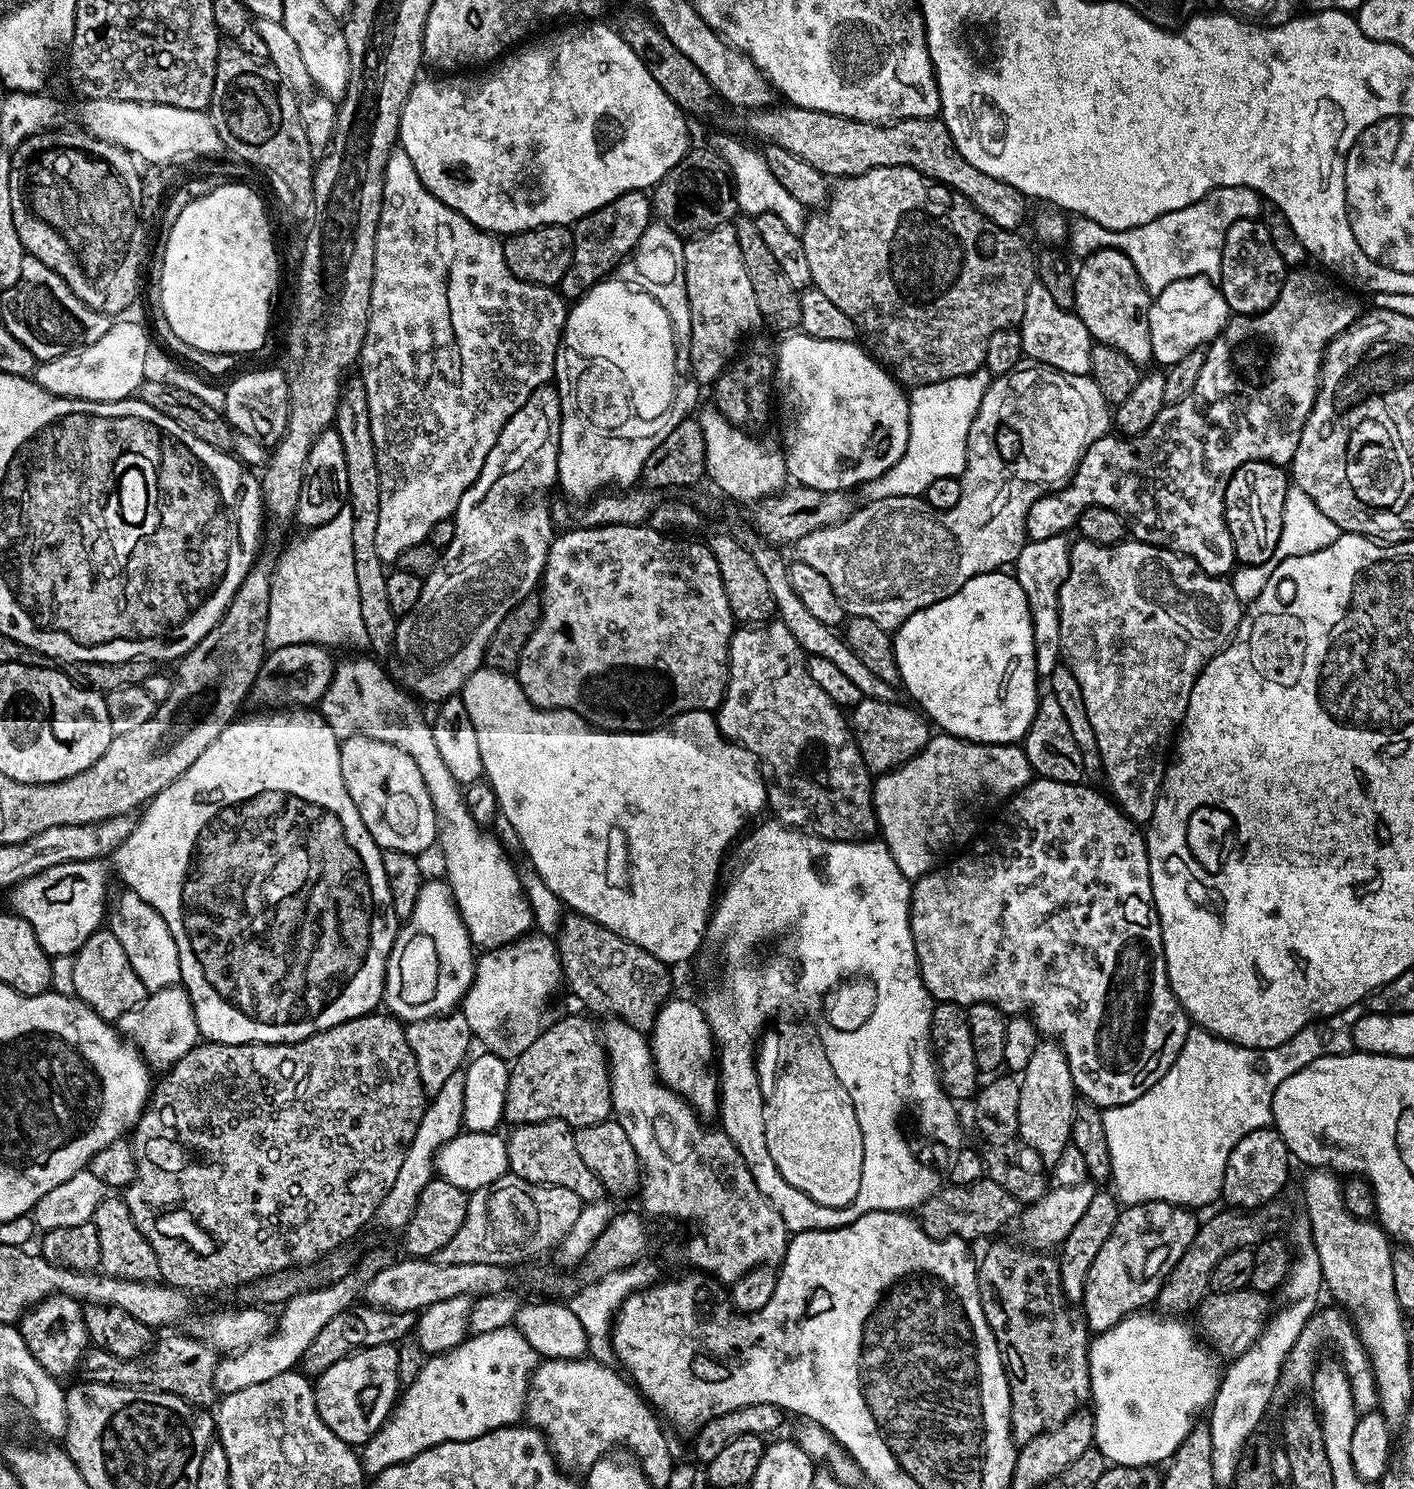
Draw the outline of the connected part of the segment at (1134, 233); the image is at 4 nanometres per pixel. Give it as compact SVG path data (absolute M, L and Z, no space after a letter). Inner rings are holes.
M1230 186L1229 188L1215 188L1212 192L1205 192L1198 202L1194 202L1177 212L1162 214L1158 218L1154 218L1154 222L1146 222L1137 228L1118 230L1117 232L1107 228L1104 232L1100 232L1102 226L1098 226L1098 222L1080 224L1076 219L1073 219L1068 230L1066 244L1067 247L1072 247L1077 252L1077 257L1080 258L1089 256L1091 252L1096 252L1100 248L1117 248L1126 254L1126 258L1130 258L1130 262L1134 262L1134 270L1138 270L1146 290L1150 294L1155 294L1166 290L1166 286L1170 286L1170 282L1178 282L1182 278L1190 278L1191 276L1219 277L1226 230L1230 230L1230 226L1239 220L1251 220L1259 217L1261 201L1255 188Z

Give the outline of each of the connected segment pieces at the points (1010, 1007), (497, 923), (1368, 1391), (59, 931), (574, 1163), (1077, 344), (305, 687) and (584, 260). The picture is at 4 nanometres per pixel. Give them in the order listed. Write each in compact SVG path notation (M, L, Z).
M1033 779L1031 784L1021 788L999 809L1000 817L993 822L992 829L960 854L965 856L957 855L949 859L943 866L933 868L912 884L912 901L908 909L916 961L920 963L920 977L932 997L945 1004L997 1004L1005 1014L1027 1013L1036 1023L1038 1031L1056 1041L1065 1052L1077 1093L1087 1103L1103 1110L1129 1104L1146 1094L1146 1090L1150 1090L1150 1086L1154 1086L1154 1082L1158 1082L1158 1078L1162 1078L1162 1074L1166 1074L1166 1070L1170 1070L1170 1066L1178 1058L1192 1024L1188 1013L1172 995L1164 970L1164 947L1160 919L1156 907L1152 905L1145 833L1103 791L1095 792L1086 785L1084 782L1067 784Z
M439 762L425 763L422 767L422 778L426 782L432 805L436 811L438 848L444 851L444 868L448 871L446 881L448 887L452 889L452 897L473 945L480 950L501 948L507 944L512 944L522 936L529 935L533 931L532 908L534 908L534 904L533 901L528 900L524 893L518 869L516 870L515 866L512 865L513 857L505 852L500 841L491 831L483 832L476 825L476 820L472 817L472 812L468 809L463 794L460 793L463 792L462 785L454 779L450 770L446 770L444 764Z
M1321 1307L1316 1313L1308 1319L1306 1326L1302 1326L1302 1334L1298 1334L1298 1342L1290 1350L1284 1365L1280 1370L1279 1391L1296 1392L1299 1388L1307 1389L1312 1382L1313 1369L1318 1364L1316 1355L1320 1352L1323 1344L1333 1344L1340 1348L1339 1363L1343 1371L1347 1373L1351 1381L1353 1402L1357 1409L1363 1410L1377 1403L1376 1380L1372 1377L1372 1365L1368 1362L1368 1354L1364 1351L1364 1345L1361 1344L1359 1336L1356 1334L1353 1321L1350 1319L1347 1311L1339 1307L1332 1308Z
M91 860L50 866L28 880L13 885L7 893L7 907L32 927L42 950L50 958L68 958L75 954L81 946L82 934L92 926L88 924L96 920L96 888L88 884L88 871L91 868L94 868Z
M547 1120L546 1122L538 1122L537 1124L517 1124L511 1129L512 1133L507 1133L506 1139L508 1141L508 1172L513 1176L522 1178L531 1184L547 1184L548 1186L562 1186L566 1190L574 1190L574 1194L578 1194L578 1198L582 1202L589 1202L593 1200L603 1200L606 1196L606 1189L601 1180L594 1174L594 1170L590 1170L586 1166L586 1162L582 1162L582 1158L578 1158L578 1150L576 1149L576 1138L573 1129L567 1124L565 1120Z
M1036 281L1026 294L1026 310L1020 323L1024 356L1032 358L1043 367L1062 372L1069 377L1087 377L1092 369L1092 345L1094 343L1086 326L1073 311L1057 305L1054 298Z
M295 644L271 649L250 693L251 703L261 704L264 710L308 710L319 705L335 674L337 661L322 644Z
M647 191L627 192L614 202L606 202L598 210L586 214L571 225L572 261L558 288L569 301L575 302L595 284L604 279L616 265L627 260L636 251L642 234L653 223L652 201Z

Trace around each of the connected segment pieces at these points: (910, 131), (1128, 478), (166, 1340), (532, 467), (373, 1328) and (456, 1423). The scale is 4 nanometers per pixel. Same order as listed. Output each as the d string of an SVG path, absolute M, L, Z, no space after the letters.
M769 106L763 110L756 110L751 113L748 120L748 128L764 140L765 145L777 144L782 150L790 150L790 154L798 154L798 158L806 158L810 166L824 173L829 178L843 178L846 176L857 176L871 168L885 168L886 166L910 166L918 170L923 176L936 180L955 192L961 192L978 211L987 218L991 224L997 224L1003 228L1019 229L1020 223L1024 220L1024 203L1026 197L1014 186L1002 182L998 178L990 178L990 174L982 174L956 149L956 143L952 141L952 135L943 119L929 118L926 120L897 120L891 124L871 124L865 120L851 120L845 116L826 114L818 110L806 110L795 106L783 106L776 108Z
M1300 268L1297 272L1289 271L1284 277L1284 285L1274 302L1274 306L1270 306L1266 311L1253 316L1233 315L1223 332L1211 344L1207 345L1204 353L1204 365L1201 373L1198 374L1193 392L1186 398L1182 398L1177 404L1169 404L1164 407L1158 414L1158 418L1154 418L1152 425L1142 435L1106 434L1102 438L1098 438L1098 442L1091 444L1086 450L1086 454L1081 458L1080 465L1077 466L1072 479L1059 492L1040 496L1034 502L1034 506L1030 506L1024 527L1027 539L1029 541L1040 540L1067 533L1067 528L1069 530L1075 529L1076 519L1084 513L1084 509L1109 508L1124 517L1128 531L1135 539L1143 540L1145 544L1156 544L1160 548L1169 548L1171 552L1178 552L1182 556L1189 556L1206 574L1221 578L1227 577L1237 563L1236 551L1232 545L1232 535L1224 517L1224 491L1234 474L1234 470L1238 470L1238 466L1251 460L1270 460L1281 466L1291 465L1294 454L1298 450L1298 442L1302 438L1304 423L1310 414L1313 402L1316 400L1316 392L1320 389L1320 370L1324 362L1324 354L1328 350L1328 343L1339 332L1344 332L1352 324L1355 324L1362 315L1359 302L1346 289L1339 288L1335 284L1337 281L1331 275L1325 274L1323 271L1320 272L1311 272L1308 268Z
M164 1334L164 1336L153 1343L150 1351L143 1357L135 1360L123 1360L114 1354L110 1354L106 1350L93 1347L84 1353L82 1361L82 1372L88 1375L87 1379L93 1384L122 1384L125 1386L143 1386L145 1389L154 1392L165 1392L166 1394L174 1394L178 1398L182 1398L186 1403L193 1406L208 1406L204 1404L215 1405L218 1400L218 1393L215 1388L214 1374L218 1361L218 1353L215 1348L211 1348L206 1342L196 1340L190 1335L181 1334L181 1336L168 1336L172 1334Z
M545 386L534 390L526 404L505 422L478 478L458 502L454 538L443 549L436 569L423 577L424 589L414 610L399 617L394 656L400 659L400 668L404 671L398 677L399 683L409 693L417 692L422 699L435 702L455 697L470 674L481 668L484 651L494 630L498 630L498 622L502 622L518 602L537 591L554 539L552 516L540 492L557 483L559 453L560 394L555 387Z
M356 1306L347 1312L339 1312L333 1320L326 1322L326 1326L322 1326L318 1338L314 1338L310 1346L306 1346L302 1361L302 1371L305 1376L309 1378L321 1376L326 1369L334 1366L334 1362L344 1360L362 1348L396 1344L416 1327L417 1313L415 1312L392 1312L384 1308L360 1307Z
M515 1326L469 1335L457 1348L429 1355L416 1380L416 1400L397 1399L384 1425L363 1445L365 1473L405 1464L439 1444L473 1440L499 1428L519 1425L537 1363L534 1347Z

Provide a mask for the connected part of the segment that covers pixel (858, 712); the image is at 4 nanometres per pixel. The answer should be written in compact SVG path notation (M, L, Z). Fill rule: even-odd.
M861 698L850 712L850 727L856 738L856 745L864 759L864 765L873 774L893 772L901 768L927 746L930 739L929 721L923 712L915 707L906 708L902 702L882 702Z

